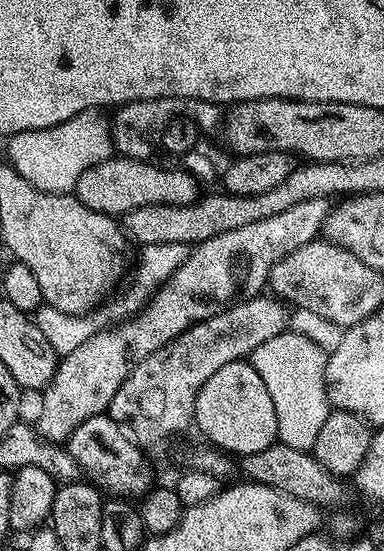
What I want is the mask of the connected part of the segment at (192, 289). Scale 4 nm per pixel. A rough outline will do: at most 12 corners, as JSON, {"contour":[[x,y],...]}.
{"contour":[[330,199],[194,244],[140,323],[96,330],[41,395],[43,438],[104,414],[136,363],[268,286]]}

